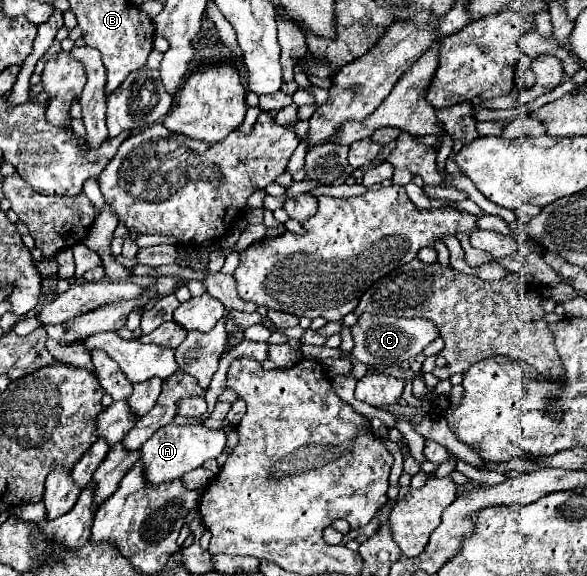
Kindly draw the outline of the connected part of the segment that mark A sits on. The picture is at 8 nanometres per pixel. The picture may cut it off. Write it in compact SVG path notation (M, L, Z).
M175 424L163 426L161 430L157 430L157 432L141 446L141 462L145 464L145 466L143 466L145 482L151 484L151 486L159 486L159 484L171 482L171 480L175 480L175 478L181 478L183 474L187 474L187 472L199 468L205 460L217 458L217 456L223 452L225 442L227 442L227 436L225 436L221 430L207 430L205 426L175 426Z

